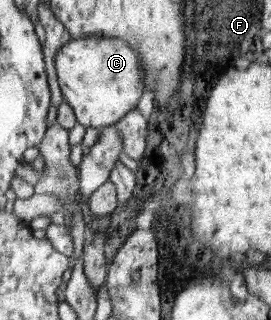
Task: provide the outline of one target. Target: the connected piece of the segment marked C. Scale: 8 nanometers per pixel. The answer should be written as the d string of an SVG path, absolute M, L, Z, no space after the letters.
M98 36L72 38L56 52L55 70L62 98L74 110L77 123L102 129L115 125L137 106L146 90L139 57L123 39Z

